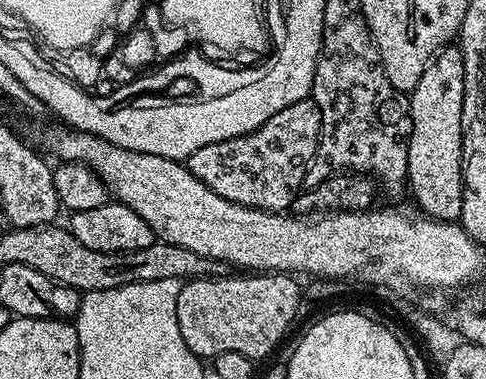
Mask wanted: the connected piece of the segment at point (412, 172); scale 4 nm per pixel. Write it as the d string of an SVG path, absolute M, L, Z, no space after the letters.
M459 45L443 46L426 64L426 72L412 89L408 111L412 117L412 131L408 137L407 189L412 189L412 198L417 202L421 215L439 222L456 222L462 212L464 199L464 161L462 160L462 100L464 99L464 65Z

